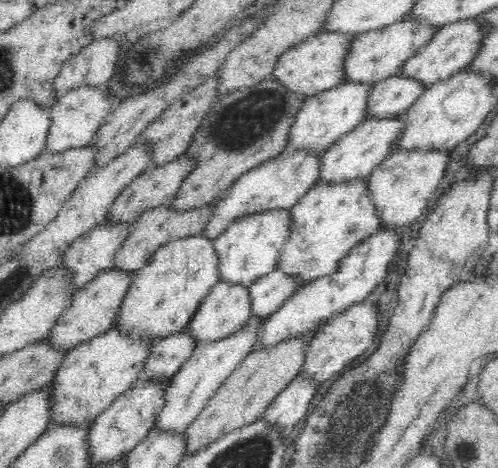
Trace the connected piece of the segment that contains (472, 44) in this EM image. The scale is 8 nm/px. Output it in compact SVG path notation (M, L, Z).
M478 19L460 20L460 22L452 22L439 29L436 28L435 33L404 62L398 75L412 78L412 81L422 85L424 89L431 88L439 81L447 80L449 76L465 68L475 57L482 35Z

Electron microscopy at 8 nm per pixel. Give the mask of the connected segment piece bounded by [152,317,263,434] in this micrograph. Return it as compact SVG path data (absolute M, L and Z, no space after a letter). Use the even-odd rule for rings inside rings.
M251 317L248 324L240 332L236 332L236 334L224 338L224 340L208 343L198 342L196 344L190 358L168 379L168 384L163 390L163 403L159 411L153 416L154 426L152 426L152 431L160 431L160 433L166 434L183 434L187 430L188 426L200 414L208 399L212 398L212 395L220 388L220 383L224 382L224 379L228 378L228 375L244 360L244 357L254 350L257 332L262 320L263 318Z

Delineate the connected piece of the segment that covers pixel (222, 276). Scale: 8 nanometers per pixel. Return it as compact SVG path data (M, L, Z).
M268 210L238 218L216 240L212 241L217 258L218 282L234 286L249 287L256 280L274 270L277 254L289 236L289 214L287 210Z

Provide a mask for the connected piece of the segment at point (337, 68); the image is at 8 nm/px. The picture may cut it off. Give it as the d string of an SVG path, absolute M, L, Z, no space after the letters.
M318 32L283 52L277 58L270 76L278 85L302 99L335 88L344 80L341 76L341 60L347 53L347 46L352 38L345 34Z

